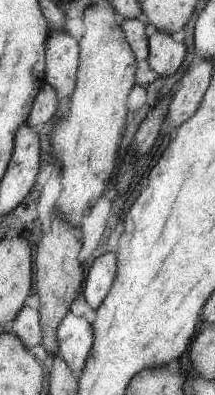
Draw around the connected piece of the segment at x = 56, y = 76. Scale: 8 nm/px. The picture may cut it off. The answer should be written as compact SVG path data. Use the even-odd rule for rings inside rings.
M54 28L45 44L45 82L54 87L60 99L73 95L74 58L81 58L78 42L66 32Z

